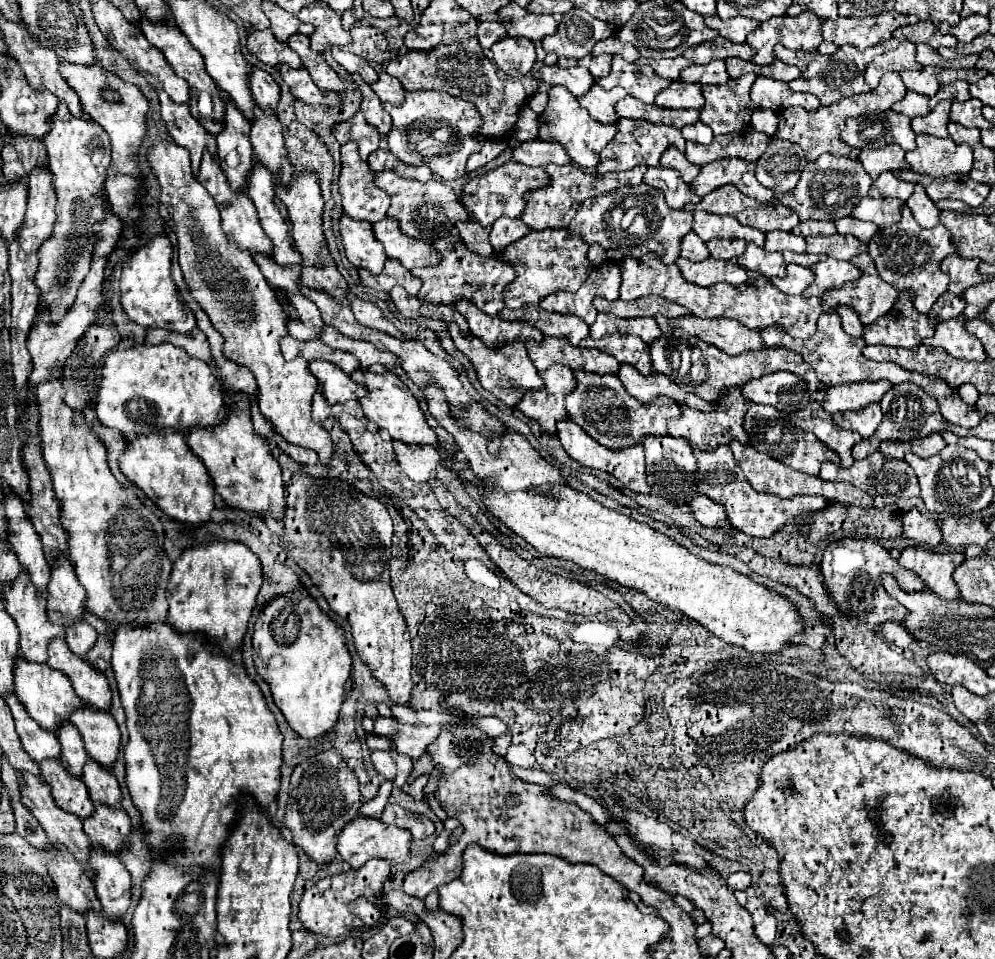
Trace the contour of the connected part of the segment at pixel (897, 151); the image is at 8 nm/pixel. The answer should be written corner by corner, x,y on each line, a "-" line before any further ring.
887,144
879,150
861,150
859,160
869,176
875,180
885,170
907,170
909,164
905,160
905,150
899,144

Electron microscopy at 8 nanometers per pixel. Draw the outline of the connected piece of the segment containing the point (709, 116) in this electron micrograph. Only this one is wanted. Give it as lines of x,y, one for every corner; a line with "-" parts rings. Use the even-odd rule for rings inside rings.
755,74
739,76
723,86
703,86
705,106
701,108
701,122
713,128
713,134
737,132
751,122
755,106
751,104
749,90

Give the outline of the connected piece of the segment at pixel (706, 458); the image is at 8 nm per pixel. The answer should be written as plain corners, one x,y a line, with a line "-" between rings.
691,444
691,450
697,458
697,488
701,494
709,496
713,502
721,504
725,508
725,514
727,514
727,522
749,534
749,536
755,536
755,538
767,538
771,536
773,532
777,532
779,528
783,528
785,522
793,522
797,516
805,516
809,512
815,512
815,510
821,510
827,506
827,500
823,500
818,495
797,495
793,498
779,498
775,494
767,494
767,492
757,492
753,490
753,486
745,480
741,468
737,466
735,458
733,458
733,452
729,448
729,444
721,444
717,446
715,450
699,450
695,444

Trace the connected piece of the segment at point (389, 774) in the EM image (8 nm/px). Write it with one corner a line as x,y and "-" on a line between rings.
371,752
371,760
377,768
377,772
387,778
389,782
395,782
395,774
397,774
397,766
395,766
395,760
389,752

